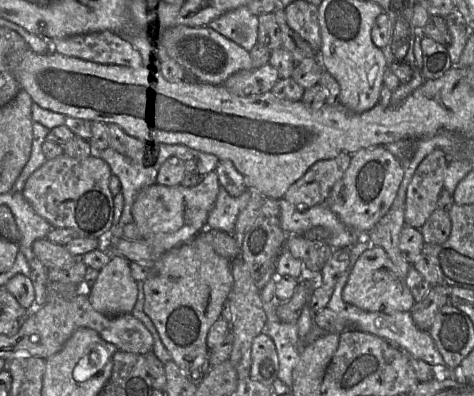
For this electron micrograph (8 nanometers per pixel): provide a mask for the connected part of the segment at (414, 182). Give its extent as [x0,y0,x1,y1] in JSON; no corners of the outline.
[406,149,448,229]

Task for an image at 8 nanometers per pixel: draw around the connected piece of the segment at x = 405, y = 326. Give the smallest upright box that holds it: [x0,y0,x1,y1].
[326,237,445,366]

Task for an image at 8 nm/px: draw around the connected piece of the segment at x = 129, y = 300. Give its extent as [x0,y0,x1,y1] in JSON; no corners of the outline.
[89,256,137,315]

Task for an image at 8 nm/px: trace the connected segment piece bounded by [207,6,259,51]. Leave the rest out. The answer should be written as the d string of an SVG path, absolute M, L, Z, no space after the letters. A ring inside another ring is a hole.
M247 6L228 11L207 26L247 51L258 42L258 16L252 14Z

